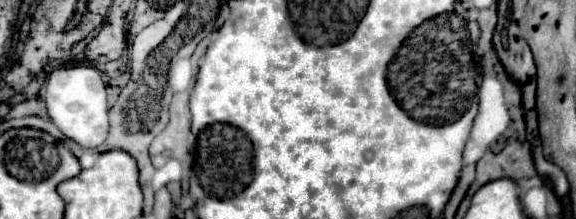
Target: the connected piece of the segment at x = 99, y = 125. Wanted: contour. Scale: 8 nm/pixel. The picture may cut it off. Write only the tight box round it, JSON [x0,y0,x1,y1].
[46,66,108,148]

